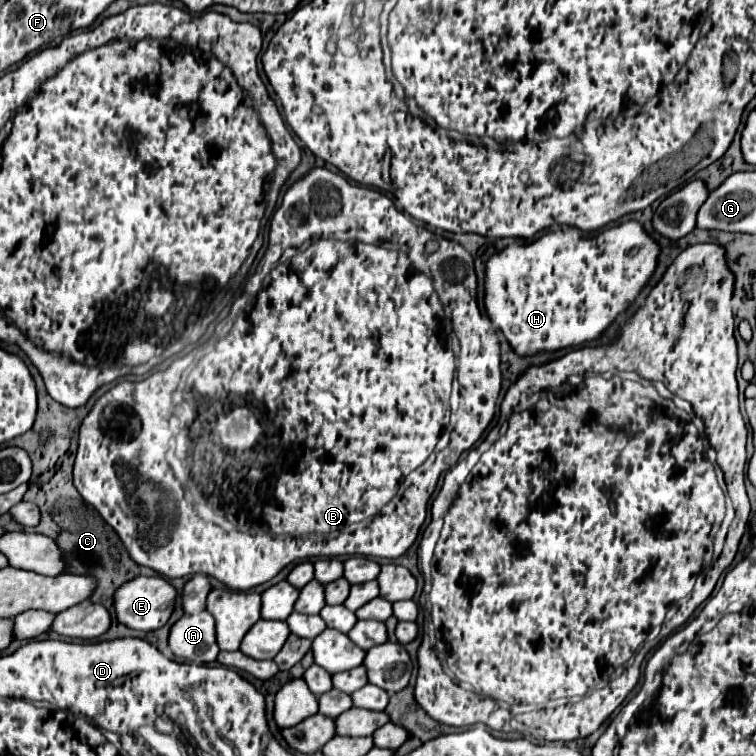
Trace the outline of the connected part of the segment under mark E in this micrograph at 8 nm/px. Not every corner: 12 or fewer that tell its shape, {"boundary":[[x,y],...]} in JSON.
{"boundary":[[134,577],[114,591],[116,619],[154,631],[168,621],[176,589]]}

